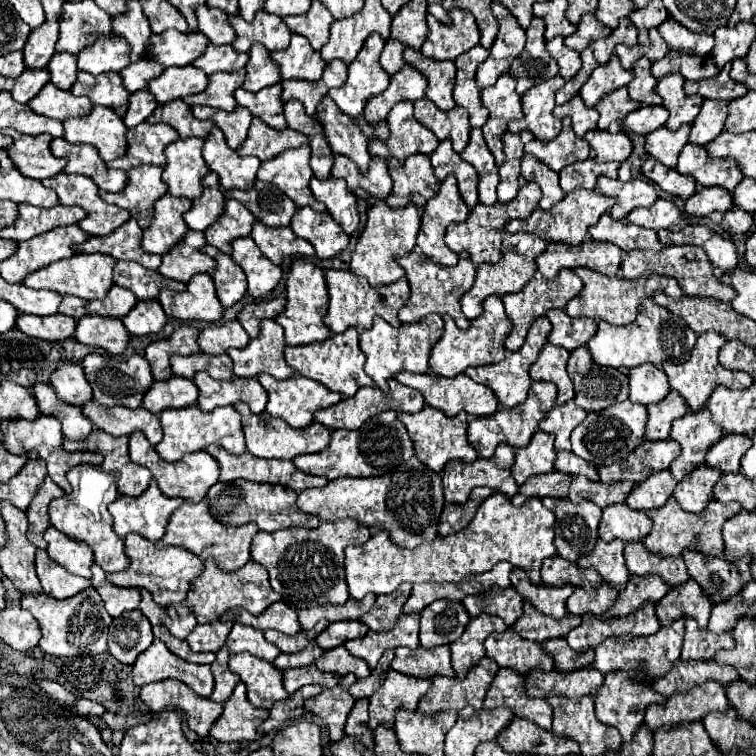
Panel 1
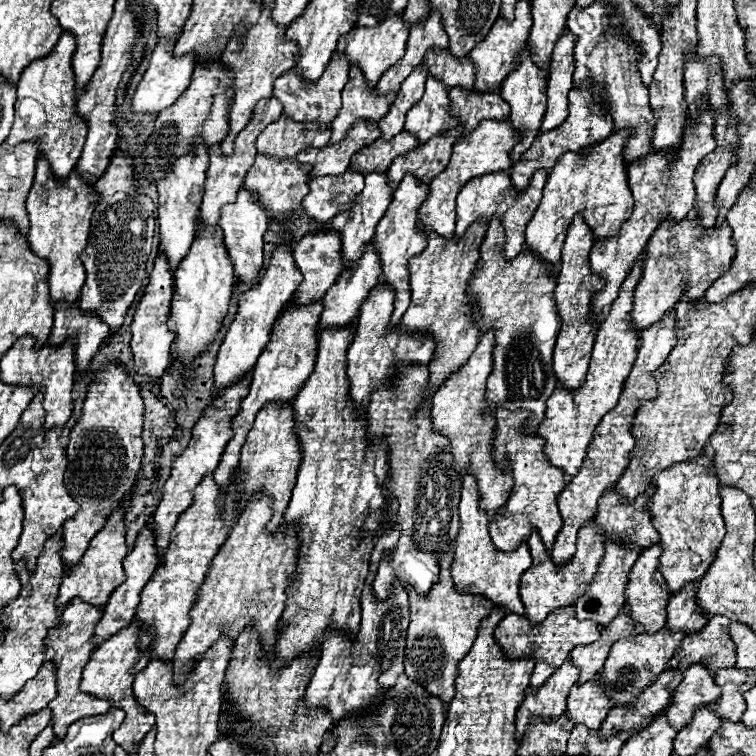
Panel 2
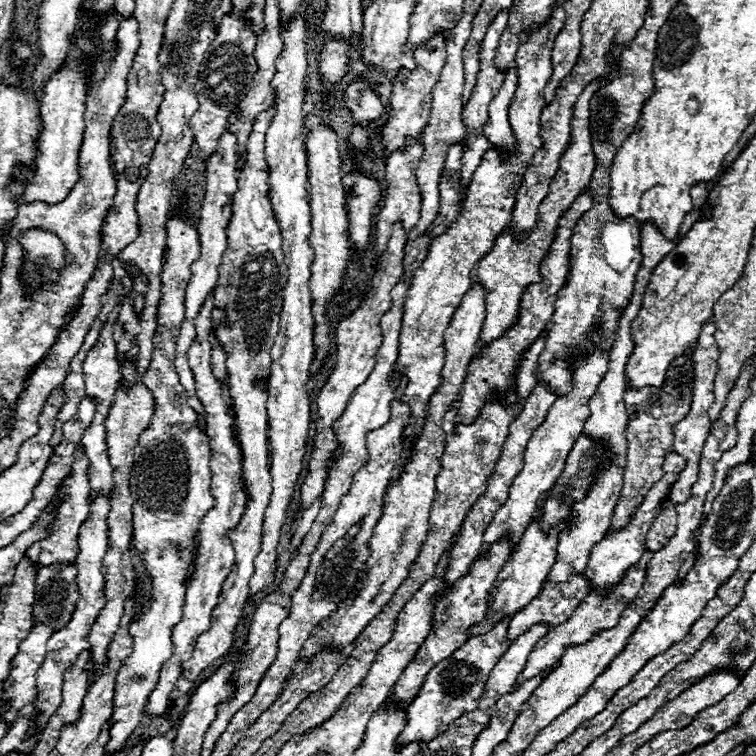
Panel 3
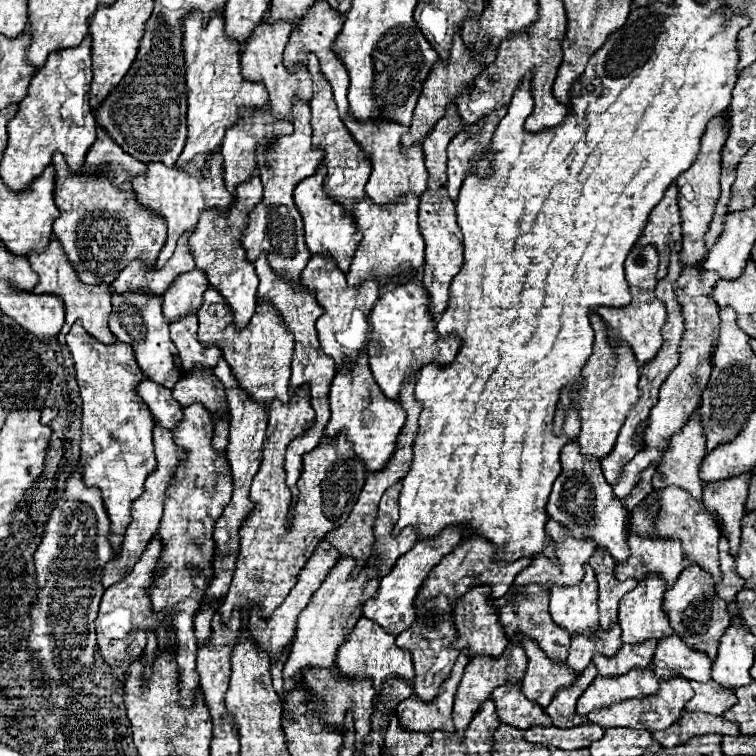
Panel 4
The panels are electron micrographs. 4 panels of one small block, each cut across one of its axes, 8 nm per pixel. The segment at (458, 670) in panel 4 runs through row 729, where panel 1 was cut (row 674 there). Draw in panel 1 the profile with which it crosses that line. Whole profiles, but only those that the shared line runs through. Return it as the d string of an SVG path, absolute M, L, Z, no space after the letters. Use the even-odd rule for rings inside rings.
M438 646L432 650L426 648L398 648L396 658L390 664L396 672L404 672L406 676L420 676L420 678L434 678L434 676L448 676L454 678L454 670L450 666L450 648Z

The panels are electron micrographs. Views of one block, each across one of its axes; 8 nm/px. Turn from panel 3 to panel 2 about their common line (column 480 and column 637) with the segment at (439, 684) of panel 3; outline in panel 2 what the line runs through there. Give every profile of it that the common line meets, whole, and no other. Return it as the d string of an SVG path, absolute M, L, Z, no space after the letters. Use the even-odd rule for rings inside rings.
M662 628L656 634L644 632L638 636L618 640L612 646L610 656L602 670L602 686L608 692L612 706L630 704L634 700L634 696L638 696L654 680L654 676L666 668L668 660L674 656L682 638L684 638L684 632L670 632L670 628Z

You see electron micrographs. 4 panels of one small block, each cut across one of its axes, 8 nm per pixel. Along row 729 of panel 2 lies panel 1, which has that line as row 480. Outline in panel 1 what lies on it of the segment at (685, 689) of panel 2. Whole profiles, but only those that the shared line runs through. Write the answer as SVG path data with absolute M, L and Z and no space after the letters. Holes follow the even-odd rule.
M708 410L690 412L684 418L678 418L672 426L670 438L676 440L682 448L680 456L670 464L670 474L676 482L682 482L694 468L704 464L704 456L716 440L720 440L722 428L712 424Z

